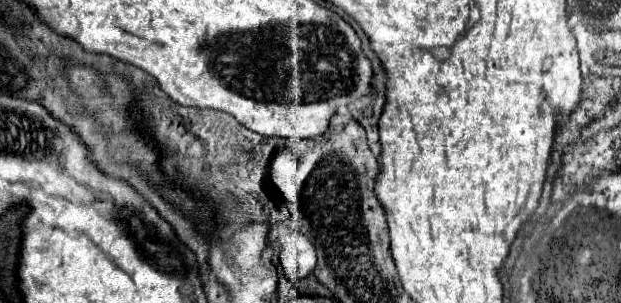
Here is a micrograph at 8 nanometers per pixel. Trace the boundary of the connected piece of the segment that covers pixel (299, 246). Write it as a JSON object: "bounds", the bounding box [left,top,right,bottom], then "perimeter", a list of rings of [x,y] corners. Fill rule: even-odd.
{"bounds":[280,235,316,281],"perimeter":[[[292,235],[280,249],[280,265],[288,281],[300,281],[308,277],[316,267],[314,245],[304,235]]]}

